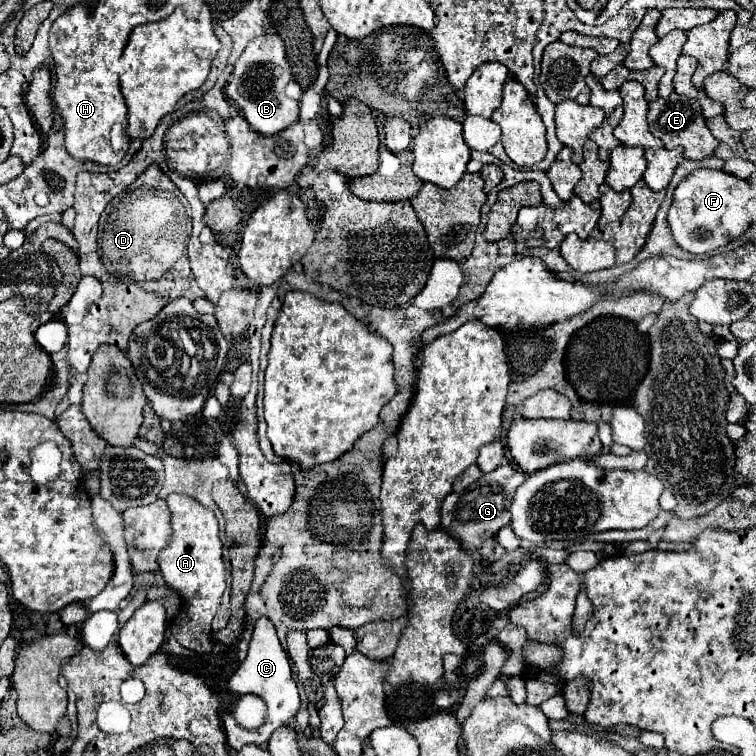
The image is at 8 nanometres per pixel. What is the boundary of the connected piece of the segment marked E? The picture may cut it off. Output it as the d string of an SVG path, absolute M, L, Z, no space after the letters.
M673 92L673 96L669 98L657 98L649 104L649 130L653 136L661 138L665 148L675 148L675 146L683 146L683 158L687 160L703 160L707 156L711 156L717 148L717 138L709 132L705 118L701 114L701 106L687 98L681 96L677 92Z

